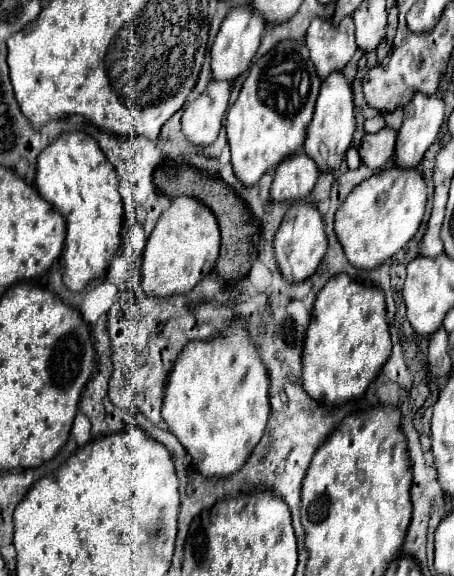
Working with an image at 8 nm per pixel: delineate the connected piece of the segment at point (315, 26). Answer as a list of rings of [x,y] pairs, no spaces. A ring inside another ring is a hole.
[[[344,18],[340,26],[332,26],[330,20],[312,20],[306,34],[306,46],[310,48],[310,58],[322,80],[332,72],[342,72],[358,50],[352,18]]]

